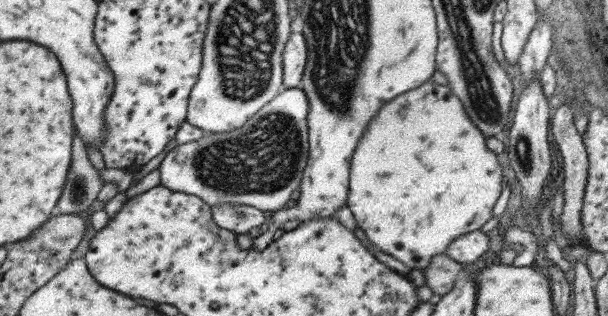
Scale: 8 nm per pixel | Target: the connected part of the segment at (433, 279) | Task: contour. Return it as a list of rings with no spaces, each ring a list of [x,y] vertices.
[[[443,253],[430,257],[429,263],[421,270],[425,286],[431,289],[433,294],[442,296],[453,287],[457,273],[461,271],[461,264]]]

